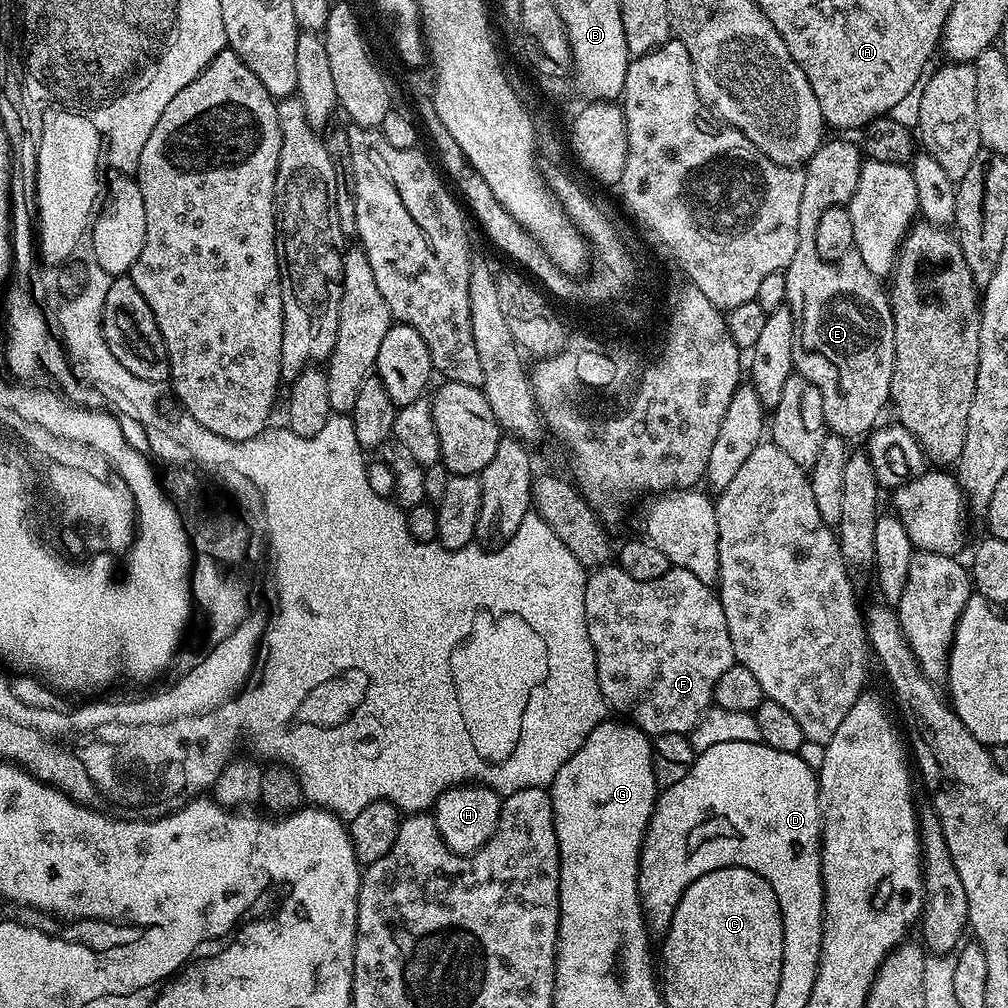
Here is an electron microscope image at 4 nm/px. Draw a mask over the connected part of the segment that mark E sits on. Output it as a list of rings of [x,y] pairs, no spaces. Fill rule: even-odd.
[[[825,139],[821,143],[820,148],[808,159],[806,167],[803,169],[804,185],[802,186],[802,203],[798,210],[798,246],[794,250],[794,258],[790,258],[790,266],[784,269],[784,277],[786,278],[786,294],[784,299],[786,306],[794,314],[794,338],[792,339],[792,363],[795,371],[801,376],[805,376],[810,382],[814,382],[814,386],[818,386],[818,390],[822,394],[822,410],[824,411],[824,420],[828,424],[829,433],[842,436],[845,438],[853,438],[852,436],[863,437],[865,434],[871,433],[872,429],[877,427],[878,421],[881,419],[880,411],[883,410],[884,404],[889,403],[892,395],[892,375],[894,374],[894,354],[896,347],[894,346],[894,318],[892,317],[892,301],[889,293],[882,285],[881,277],[874,275],[866,267],[866,262],[862,262],[862,258],[855,250],[846,253],[842,258],[837,260],[823,260],[816,249],[816,235],[818,234],[818,218],[822,218],[822,214],[826,214],[826,210],[831,208],[839,208],[847,205],[849,198],[854,194],[854,190],[858,186],[858,174],[862,163],[862,148],[859,143],[851,144],[848,140],[831,140]]]

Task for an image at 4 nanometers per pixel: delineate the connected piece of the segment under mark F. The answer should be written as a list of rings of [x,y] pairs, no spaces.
[[[605,566],[588,572],[586,582],[586,630],[590,634],[590,646],[594,650],[596,659],[596,673],[598,674],[598,686],[604,695],[604,703],[613,713],[627,718],[636,727],[655,738],[662,734],[691,734],[698,726],[698,722],[705,716],[709,708],[713,707],[718,678],[730,670],[735,661],[734,646],[730,642],[730,630],[726,626],[726,614],[722,610],[722,602],[714,591],[713,585],[694,578],[690,570],[669,567],[662,578],[654,578],[654,582],[638,582],[638,578],[630,578],[618,566]]]

